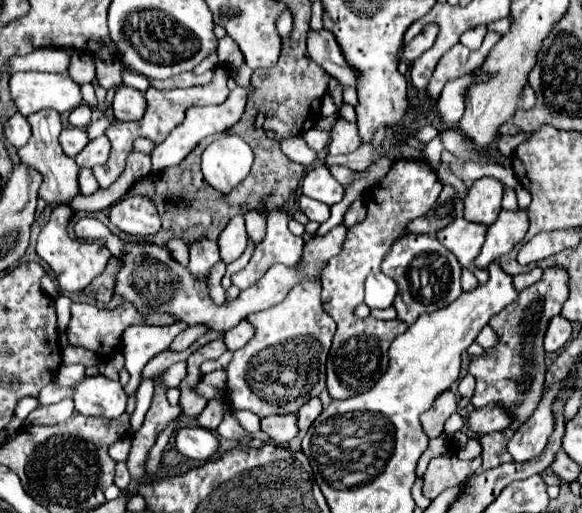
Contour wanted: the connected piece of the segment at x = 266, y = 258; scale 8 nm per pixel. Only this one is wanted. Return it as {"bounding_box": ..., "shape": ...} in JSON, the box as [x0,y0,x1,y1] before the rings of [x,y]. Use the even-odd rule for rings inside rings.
{"bounding_box":[232,212,303,287],"shape":[[[285,212],[267,214],[267,236],[255,248],[257,254],[253,254],[251,262],[232,276],[232,283],[235,286],[241,284],[243,287],[248,285],[251,287],[255,285],[269,270],[269,266],[273,266],[277,262],[281,262],[289,268],[299,268],[303,240],[289,232],[287,220],[289,220],[289,216]]]}

